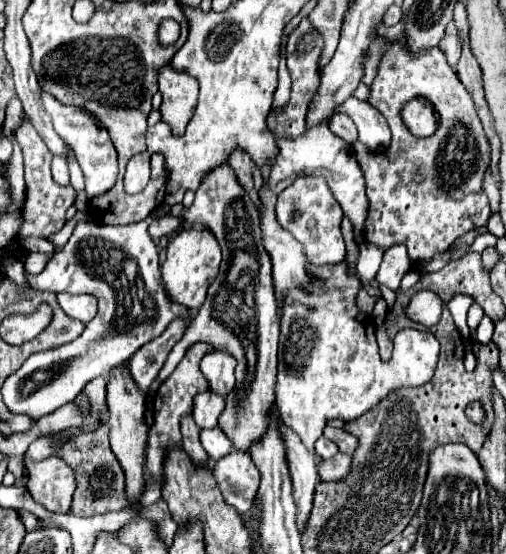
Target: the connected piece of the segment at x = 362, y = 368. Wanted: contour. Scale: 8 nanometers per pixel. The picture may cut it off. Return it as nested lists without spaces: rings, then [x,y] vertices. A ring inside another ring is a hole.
[[[341,262],[337,266],[315,266],[315,264],[309,264],[307,266],[307,272],[311,274],[311,288],[295,288],[295,290],[285,290],[283,292],[283,316],[281,316],[281,340],[279,340],[279,372],[277,372],[277,400],[275,400],[275,406],[279,410],[279,418],[291,426],[301,438],[303,438],[303,444],[313,452],[313,444],[315,444],[315,438],[319,438],[323,434],[323,428],[325,428],[325,422],[329,418],[341,418],[341,420],[355,420],[359,416],[363,416],[365,412],[369,412],[373,406],[377,406],[389,392],[401,388],[401,386],[419,386],[423,385],[433,377],[436,369],[436,365],[439,359],[440,344],[438,340],[435,340],[435,336],[427,330],[413,330],[413,328],[407,328],[407,330],[401,330],[397,336],[395,336],[395,348],[393,348],[393,358],[389,361],[383,361],[379,358],[379,348],[377,348],[377,342],[375,342],[376,325],[372,320],[368,320],[367,317],[356,307],[356,296],[359,292],[359,278],[357,276],[349,276],[347,274],[347,264]],[[299,322],[299,332],[303,330],[303,324],[307,322],[309,326],[313,326],[313,334],[297,334],[291,330],[293,324]]]

